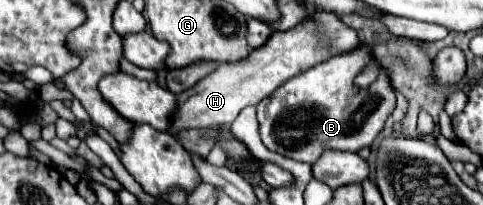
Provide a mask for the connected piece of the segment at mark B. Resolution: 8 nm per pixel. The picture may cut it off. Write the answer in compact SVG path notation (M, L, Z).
M361 44L349 52L337 54L279 86L269 98L257 104L257 120L263 144L287 158L313 164L327 150L359 152L379 136L387 116L393 112L397 96L385 66L379 64L379 76L367 88L355 84L355 76L369 62L377 62L371 48Z

